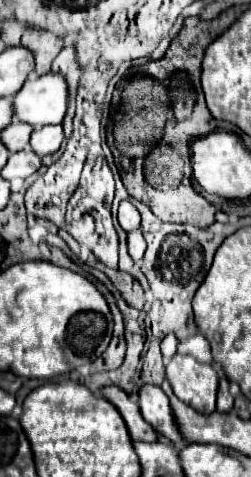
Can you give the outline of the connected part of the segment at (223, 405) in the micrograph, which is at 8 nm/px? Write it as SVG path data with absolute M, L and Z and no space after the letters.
M220 374L220 390L218 390L218 404L216 404L216 408L220 410L220 412L228 412L228 410L232 410L232 406L234 406L234 396L230 394L230 390L228 390L228 378L224 376L224 374Z

